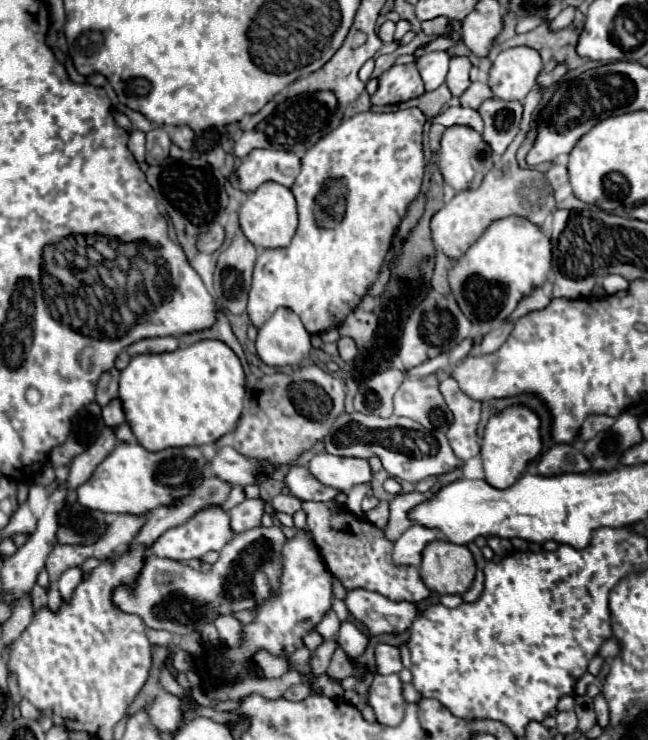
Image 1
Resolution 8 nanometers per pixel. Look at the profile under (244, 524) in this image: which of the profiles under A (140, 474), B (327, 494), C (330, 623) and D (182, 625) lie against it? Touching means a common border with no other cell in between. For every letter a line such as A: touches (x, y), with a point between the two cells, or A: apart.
A: apart
B: apart
C: apart
D: touches (247, 530)

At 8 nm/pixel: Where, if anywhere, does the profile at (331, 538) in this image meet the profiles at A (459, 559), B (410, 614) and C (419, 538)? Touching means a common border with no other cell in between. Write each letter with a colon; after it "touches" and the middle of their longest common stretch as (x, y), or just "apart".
A: touches (422, 580)
B: touches (382, 594)
C: touches (398, 564)

